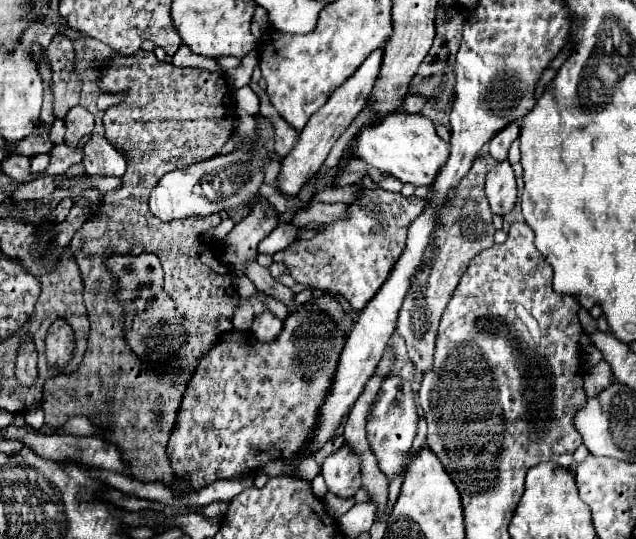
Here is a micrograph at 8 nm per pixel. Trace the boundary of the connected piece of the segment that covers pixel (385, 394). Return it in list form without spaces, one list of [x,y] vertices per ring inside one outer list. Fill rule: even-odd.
[[[393,374],[387,376],[367,418],[367,440],[379,462],[379,468],[389,480],[395,480],[401,474],[401,468],[413,446],[413,438],[417,432],[417,420],[419,416],[415,410],[415,394],[411,390],[411,384],[399,376],[393,376]]]

